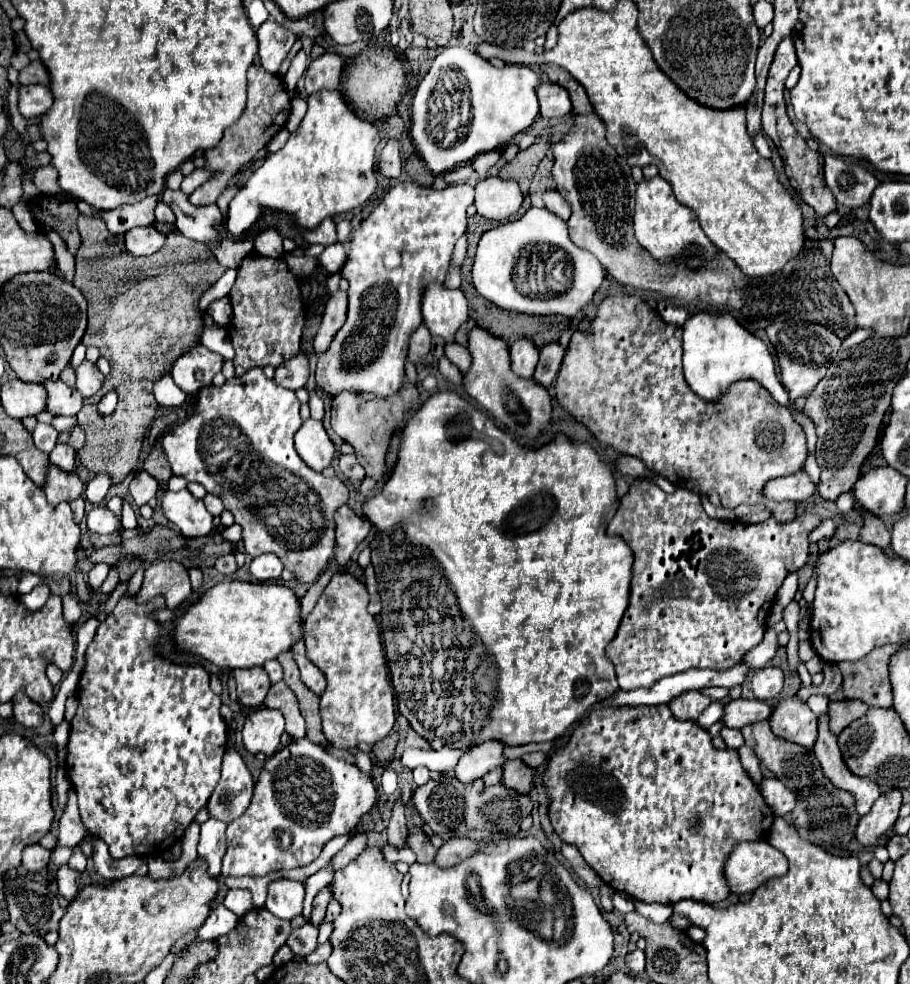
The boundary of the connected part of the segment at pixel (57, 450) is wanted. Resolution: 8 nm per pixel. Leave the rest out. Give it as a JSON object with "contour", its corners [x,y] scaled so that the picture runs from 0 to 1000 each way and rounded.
{"contour":[[[63,449],[60,455],[54,459],[54,467],[74,480],[82,480],[82,457],[76,451]]]}

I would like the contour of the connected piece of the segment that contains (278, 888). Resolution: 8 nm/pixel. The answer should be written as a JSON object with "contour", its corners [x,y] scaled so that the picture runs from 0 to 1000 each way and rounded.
{"contour":[[[307,892],[300,894],[293,902],[293,917],[291,923],[298,925],[304,933],[324,933],[333,925],[333,911],[335,902],[331,896],[318,894],[318,892]]]}

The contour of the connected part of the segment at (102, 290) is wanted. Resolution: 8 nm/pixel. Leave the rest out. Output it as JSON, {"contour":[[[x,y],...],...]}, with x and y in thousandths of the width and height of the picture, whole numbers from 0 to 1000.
{"contour":[[[192,234],[184,240],[184,246],[179,254],[175,254],[175,258],[168,258],[166,262],[144,262],[144,268],[140,256],[135,254],[135,244],[131,242],[118,242],[118,246],[96,246],[96,252],[89,252],[89,256],[93,254],[96,264],[89,262],[91,258],[85,260],[85,278],[80,287],[98,307],[98,327],[89,348],[93,352],[107,352],[111,356],[111,362],[122,368],[122,378],[115,384],[113,392],[131,398],[131,411],[118,425],[111,425],[107,421],[107,413],[91,413],[91,417],[85,421],[85,429],[91,433],[96,449],[89,457],[85,457],[85,465],[98,480],[118,480],[122,482],[122,490],[131,492],[148,480],[162,433],[170,423],[173,409],[168,404],[168,388],[188,376],[192,364],[197,364],[201,356],[210,356],[210,352],[219,348],[223,331],[219,303],[241,285],[241,280],[249,272],[238,268],[236,260],[223,248],[199,242],[199,238]]]}

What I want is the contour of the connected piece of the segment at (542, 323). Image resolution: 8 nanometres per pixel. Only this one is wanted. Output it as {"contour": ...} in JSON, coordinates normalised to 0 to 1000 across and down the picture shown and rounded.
{"contour":[[[507,270],[507,276],[509,276],[507,295],[509,295],[509,299],[511,299],[513,305],[515,305],[515,321],[522,325],[524,331],[537,335],[537,337],[544,339],[546,343],[553,343],[557,350],[562,350],[562,346],[568,346],[568,339],[570,339],[570,343],[584,343],[584,346],[588,346],[590,354],[599,352],[601,348],[614,346],[616,337],[619,337],[621,331],[623,331],[623,323],[619,323],[619,321],[584,321],[584,319],[568,319],[568,317],[551,315],[551,313],[546,313],[544,309],[535,307],[533,303],[529,303],[529,301],[522,297],[520,287],[518,287],[518,278],[511,276],[509,270]]]}

